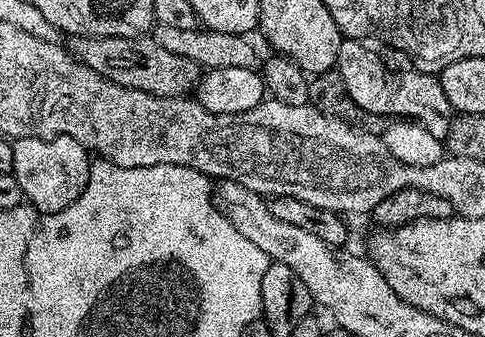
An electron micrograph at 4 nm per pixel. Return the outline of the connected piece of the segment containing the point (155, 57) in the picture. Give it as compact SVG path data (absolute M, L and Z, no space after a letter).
M151 36L142 37L72 37L70 52L90 71L102 75L107 81L118 83L134 91L146 91L155 97L182 97L191 94L202 76L194 59L173 55Z

